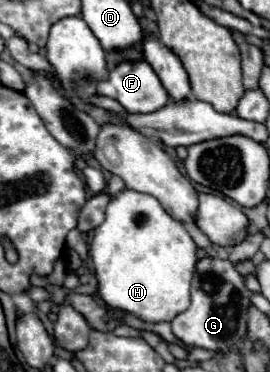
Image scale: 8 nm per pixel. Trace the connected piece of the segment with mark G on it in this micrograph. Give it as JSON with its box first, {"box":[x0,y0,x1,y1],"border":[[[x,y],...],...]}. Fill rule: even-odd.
{"box":[173,257,249,353],"border":[[[205,257],[197,263],[197,271],[191,283],[191,305],[187,311],[179,313],[173,321],[173,335],[181,339],[187,347],[203,347],[217,353],[229,353],[235,343],[239,343],[247,333],[247,307],[249,289],[243,277],[237,273],[231,261]]]}

